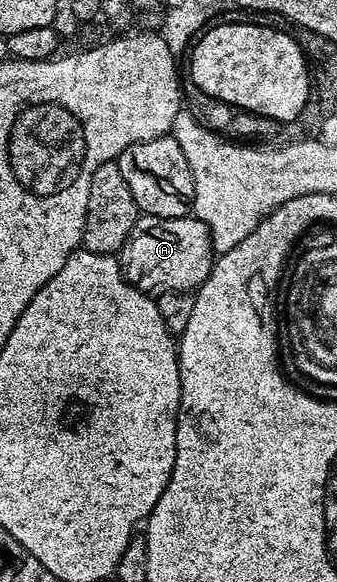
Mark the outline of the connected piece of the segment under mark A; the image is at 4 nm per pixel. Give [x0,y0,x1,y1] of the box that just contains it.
[119,214,215,292]

